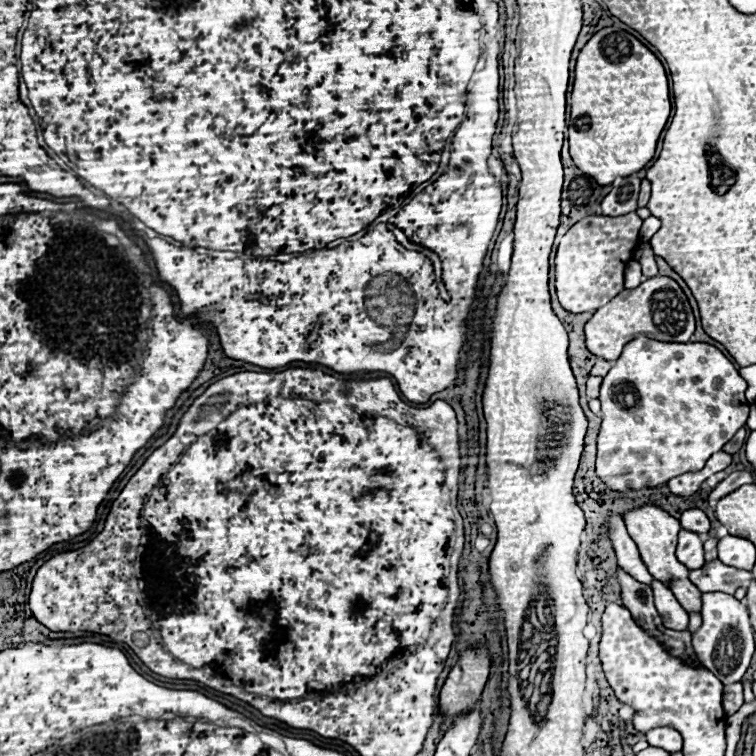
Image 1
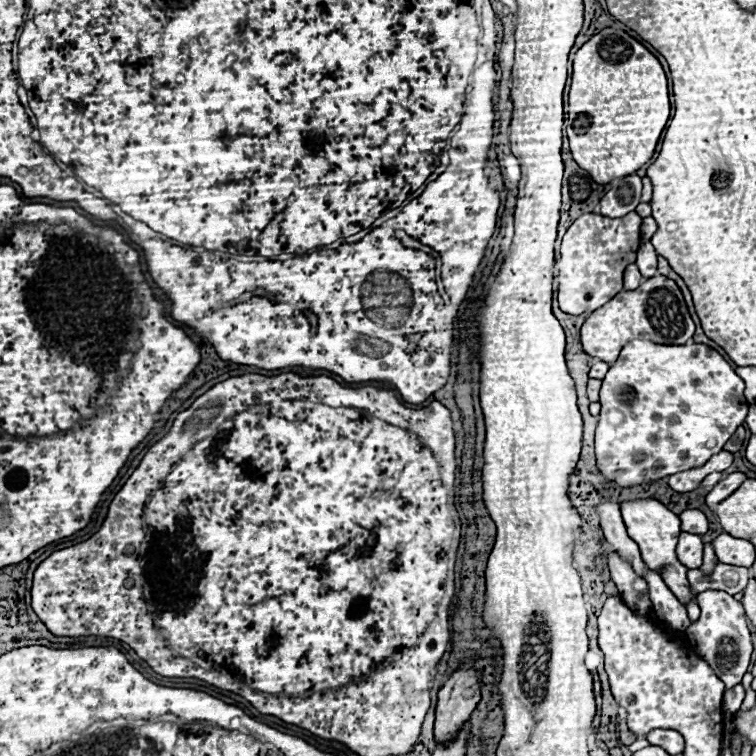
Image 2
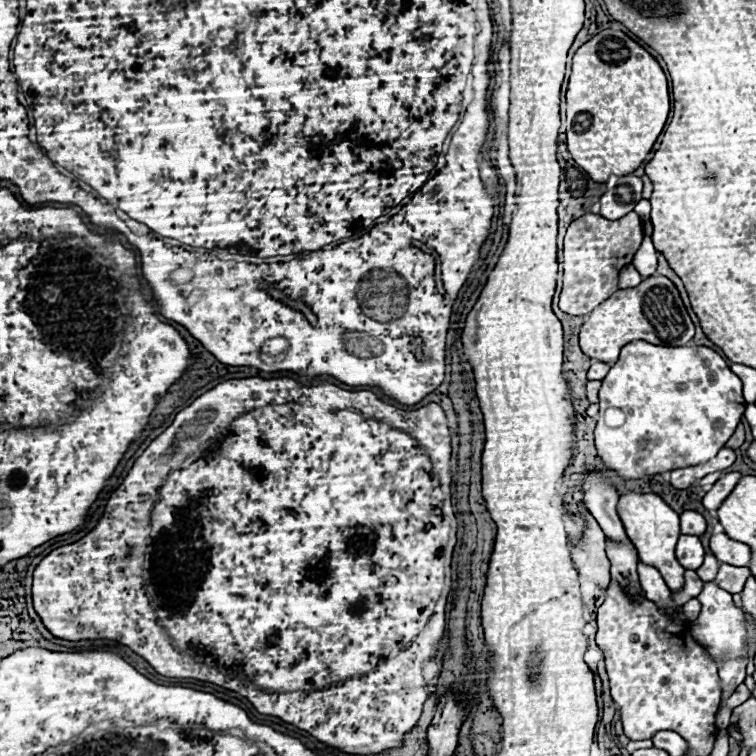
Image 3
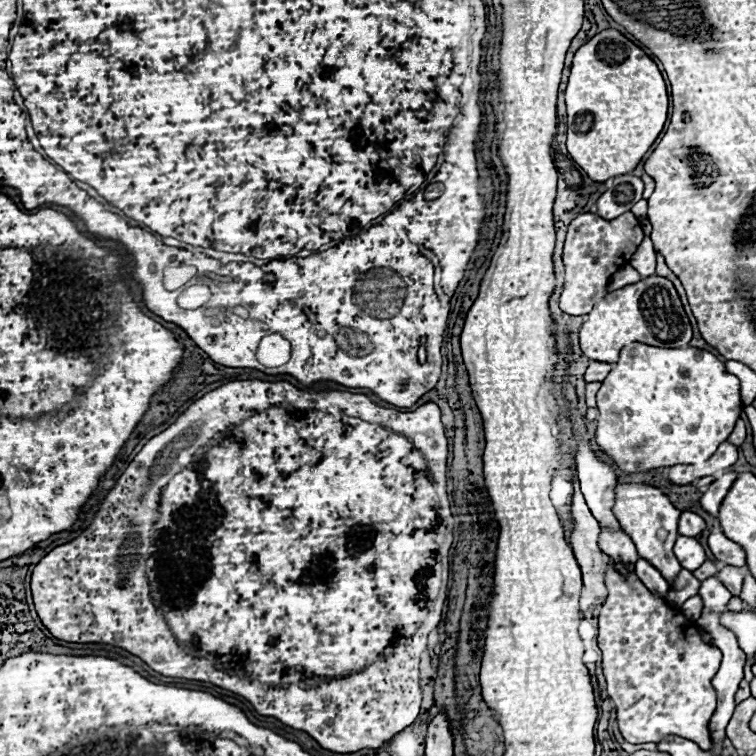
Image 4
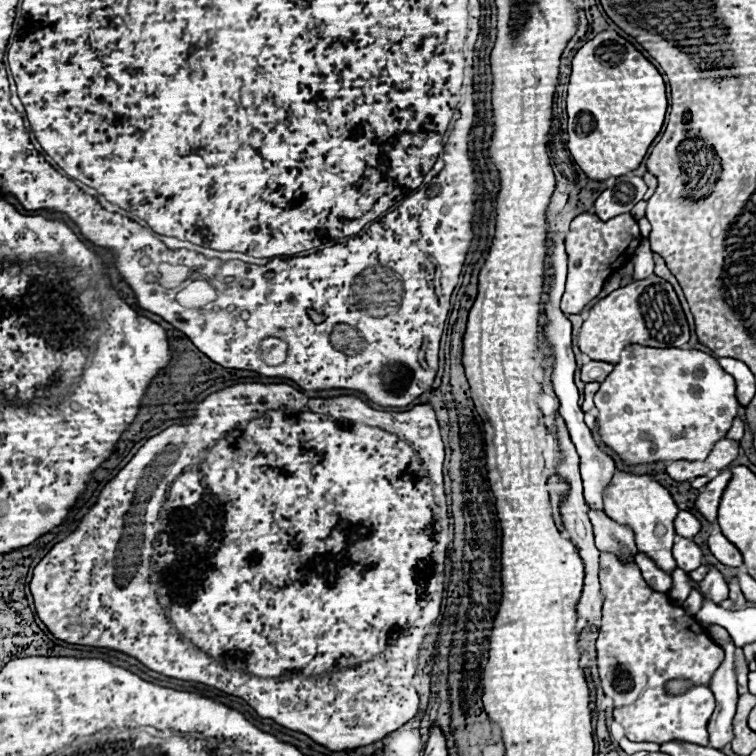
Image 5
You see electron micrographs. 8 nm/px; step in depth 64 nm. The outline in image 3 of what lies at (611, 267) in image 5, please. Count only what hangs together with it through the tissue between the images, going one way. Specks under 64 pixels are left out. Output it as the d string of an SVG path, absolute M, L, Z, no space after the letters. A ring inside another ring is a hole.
M636 212L618 220L606 220L600 214L584 214L576 218L564 238L564 288L560 294L560 310L570 316L590 314L606 296L618 290L618 272L632 262L632 254L642 242L642 222Z

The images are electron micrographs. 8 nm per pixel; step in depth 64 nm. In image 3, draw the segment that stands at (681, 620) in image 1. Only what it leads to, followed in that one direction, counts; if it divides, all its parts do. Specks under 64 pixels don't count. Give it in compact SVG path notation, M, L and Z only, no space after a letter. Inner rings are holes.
M638 564L638 576L640 576L640 584L642 590L646 594L646 598L650 598L652 602L656 602L660 608L672 610L672 592L666 586L666 582L662 580L660 572L648 564Z

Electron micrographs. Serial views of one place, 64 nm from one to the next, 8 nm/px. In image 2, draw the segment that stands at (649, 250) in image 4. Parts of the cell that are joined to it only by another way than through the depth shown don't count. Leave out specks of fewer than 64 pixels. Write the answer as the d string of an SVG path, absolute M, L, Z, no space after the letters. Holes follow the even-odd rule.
M642 242L636 258L636 266L644 278L650 278L656 274L656 264L658 264L658 254L654 252L654 246L650 242Z

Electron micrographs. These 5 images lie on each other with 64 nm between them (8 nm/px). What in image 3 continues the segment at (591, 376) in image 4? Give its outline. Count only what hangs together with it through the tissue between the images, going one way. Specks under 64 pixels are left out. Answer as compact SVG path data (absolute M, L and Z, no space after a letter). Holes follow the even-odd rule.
M594 360L592 366L590 366L590 370L588 370L588 380L602 380L608 370L610 370L610 364Z

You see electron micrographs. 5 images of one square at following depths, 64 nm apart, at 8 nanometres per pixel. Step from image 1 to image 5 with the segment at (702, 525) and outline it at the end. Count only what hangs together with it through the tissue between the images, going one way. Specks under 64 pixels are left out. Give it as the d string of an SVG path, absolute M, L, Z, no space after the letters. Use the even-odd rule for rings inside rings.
M680 510L678 516L674 518L674 528L676 528L676 534L680 536L696 536L698 530L700 530L700 522L696 516L692 516L690 512L686 510Z

